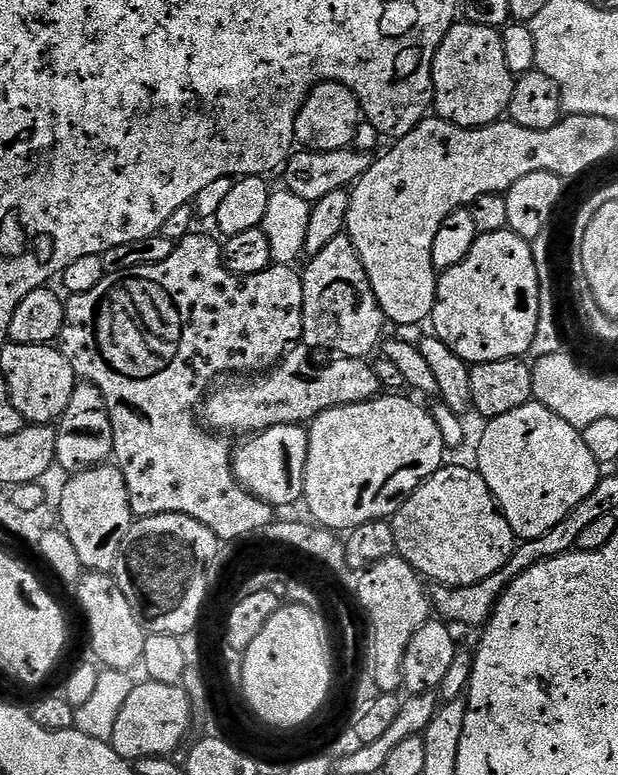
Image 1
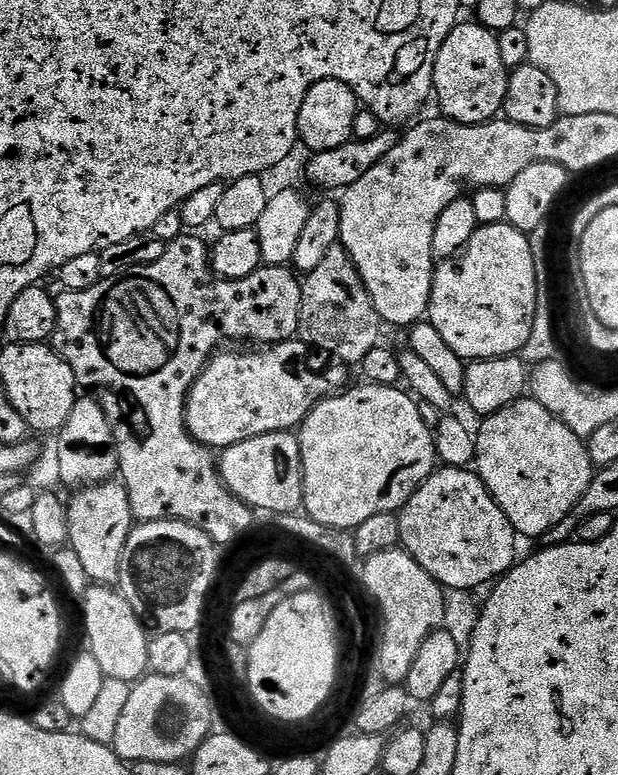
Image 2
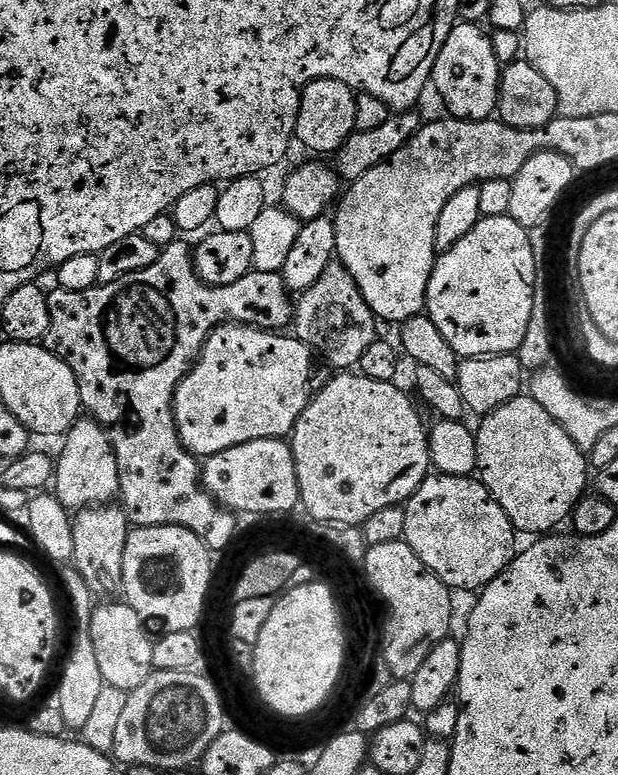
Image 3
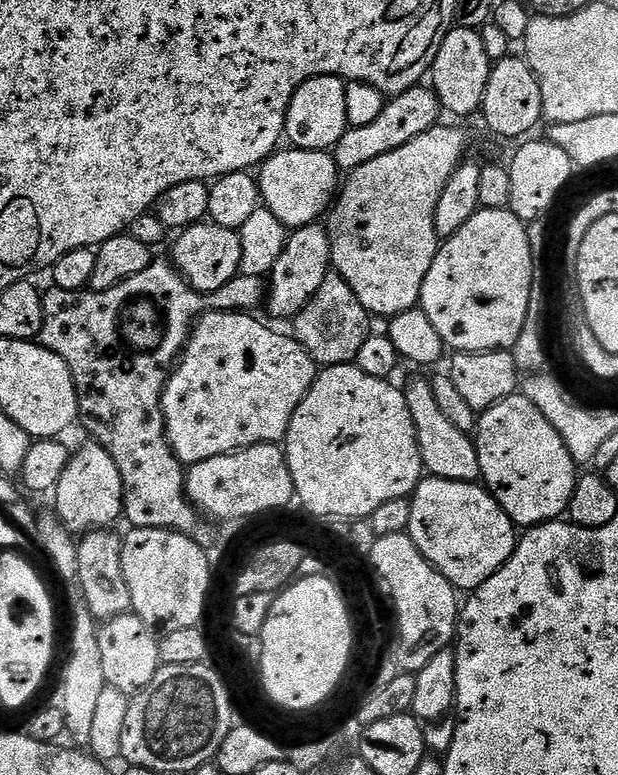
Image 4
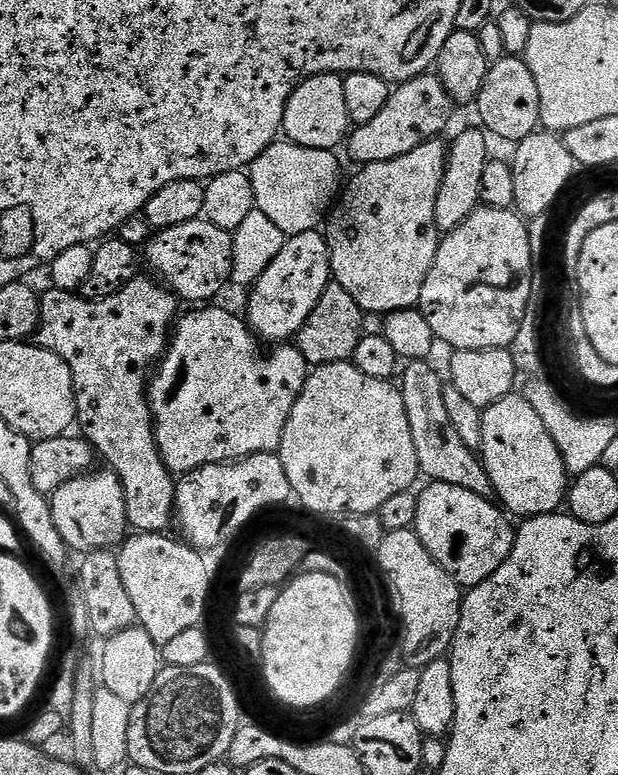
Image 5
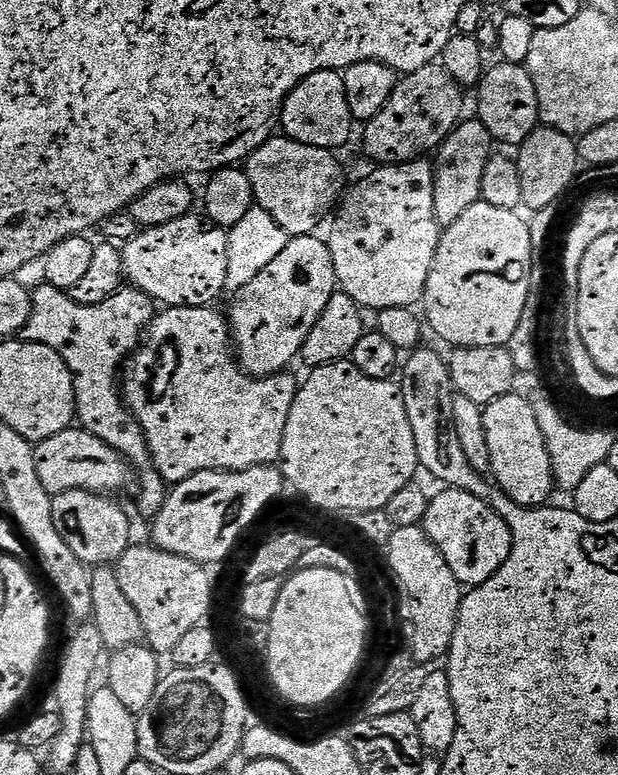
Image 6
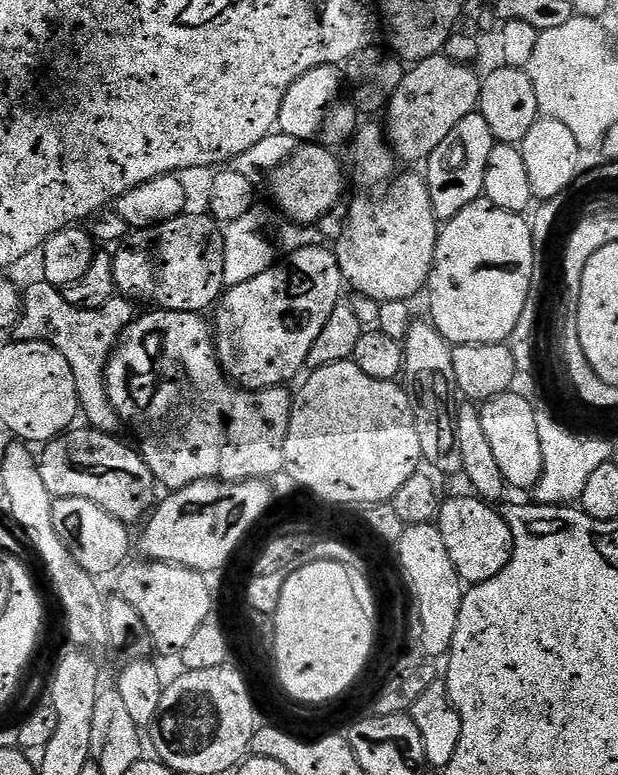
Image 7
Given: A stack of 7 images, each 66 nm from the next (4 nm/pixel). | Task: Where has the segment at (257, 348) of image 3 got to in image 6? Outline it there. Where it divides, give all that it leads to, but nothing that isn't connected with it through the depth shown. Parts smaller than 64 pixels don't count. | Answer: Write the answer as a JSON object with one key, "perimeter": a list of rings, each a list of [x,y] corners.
{"perimeter":[[[165,307],[158,315],[154,316],[148,325],[146,335],[141,339],[139,348],[132,353],[122,372],[122,395],[124,403],[134,414],[134,418],[142,426],[144,437],[148,443],[148,454],[151,467],[169,485],[175,486],[182,483],[199,472],[237,472],[247,468],[257,468],[263,464],[275,465],[280,458],[282,438],[286,430],[286,418],[290,418],[290,406],[294,406],[298,380],[291,375],[291,371],[279,372],[276,376],[249,376],[240,367],[235,355],[234,345],[230,339],[230,324],[220,312],[215,312],[215,307],[206,308],[169,308]]]}

